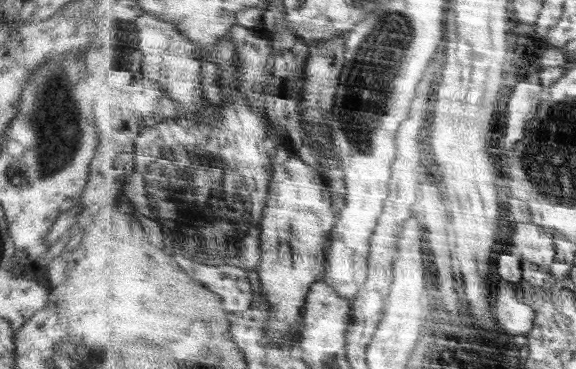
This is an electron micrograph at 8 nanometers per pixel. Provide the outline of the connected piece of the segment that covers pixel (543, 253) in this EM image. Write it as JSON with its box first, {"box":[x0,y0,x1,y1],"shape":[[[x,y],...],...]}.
{"box":[512,222,558,268],"shape":[[[520,222],[512,240],[513,249],[522,254],[524,261],[534,262],[545,268],[557,261],[558,247],[555,236],[548,234],[538,224]]]}

